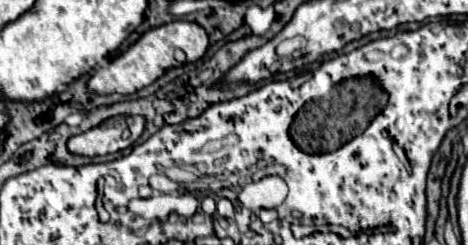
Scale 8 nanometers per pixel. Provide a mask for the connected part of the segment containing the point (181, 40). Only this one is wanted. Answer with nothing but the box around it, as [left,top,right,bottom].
[86,20,208,96]

